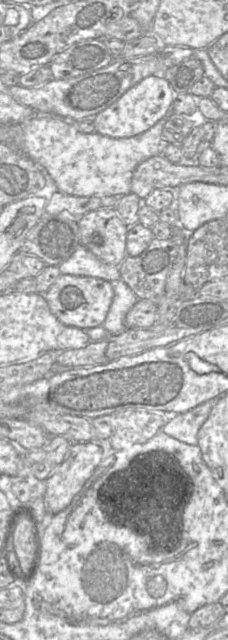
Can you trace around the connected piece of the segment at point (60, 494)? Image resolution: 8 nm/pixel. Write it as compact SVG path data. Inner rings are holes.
M99 440L72 443L63 462L46 478L44 501L55 515L69 506L104 456Z

